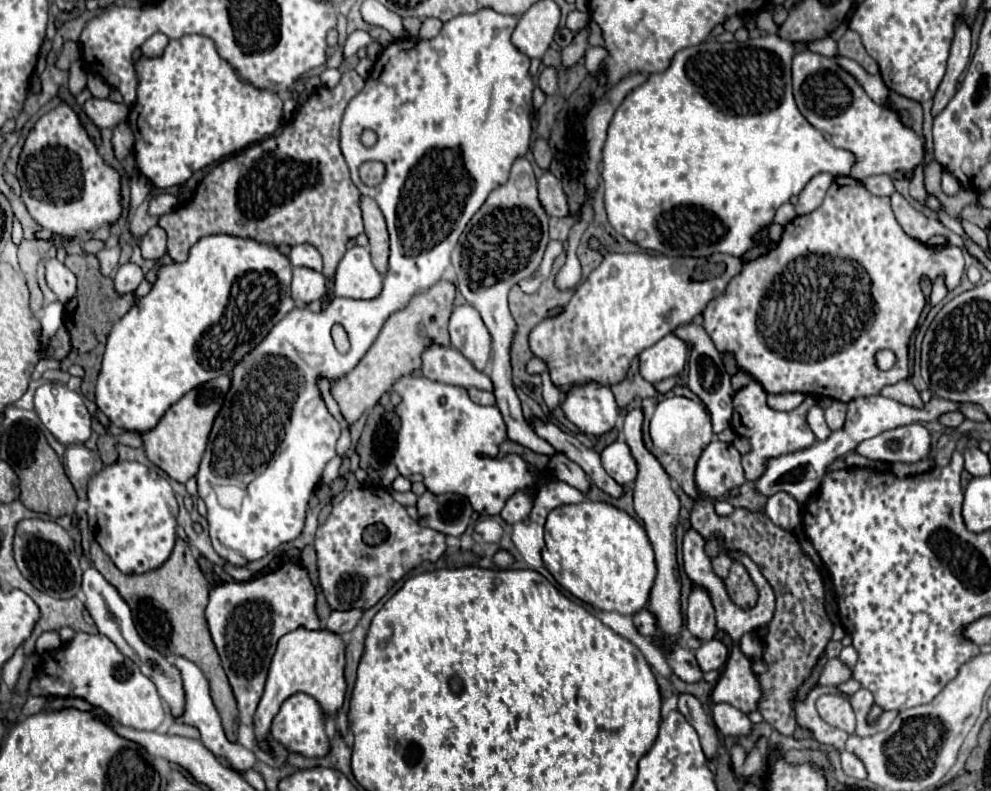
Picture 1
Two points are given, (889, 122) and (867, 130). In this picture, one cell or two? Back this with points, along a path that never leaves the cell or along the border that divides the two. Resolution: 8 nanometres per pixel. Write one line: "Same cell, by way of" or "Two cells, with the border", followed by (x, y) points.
Same cell, by way of (880, 128)

